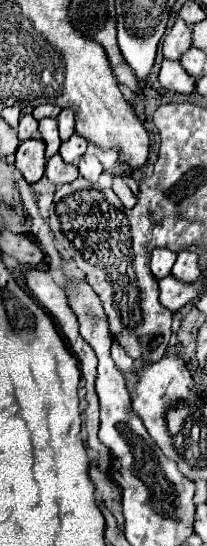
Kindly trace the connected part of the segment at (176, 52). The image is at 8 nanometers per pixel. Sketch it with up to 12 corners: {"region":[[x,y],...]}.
{"region":[[177,19],[163,39],[165,59],[191,47],[191,27]]}

